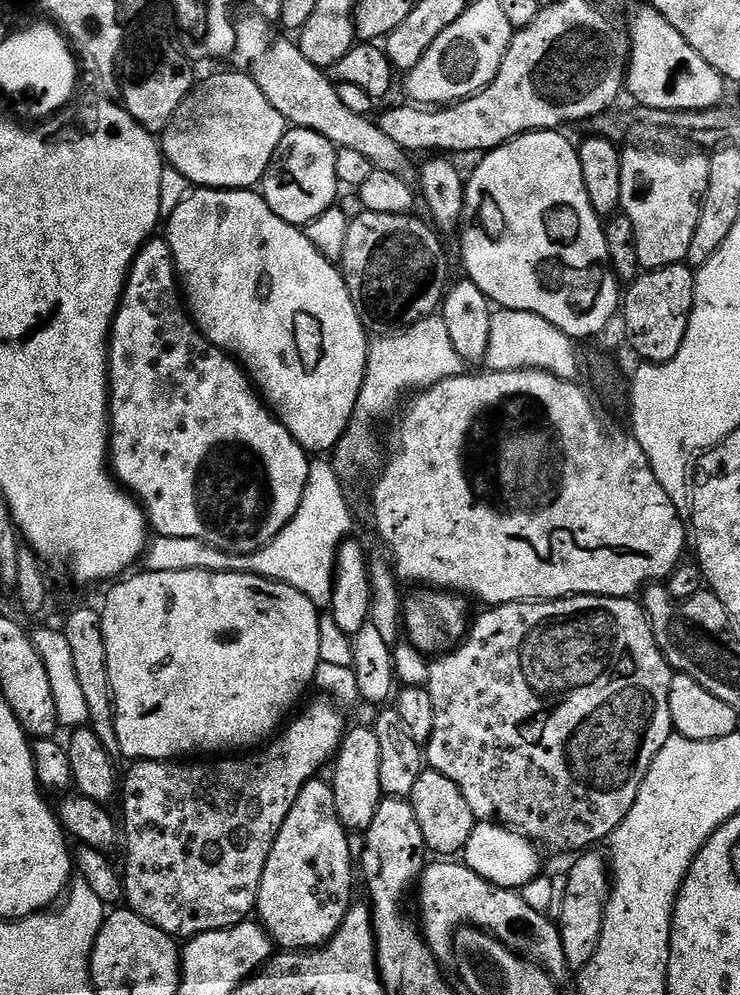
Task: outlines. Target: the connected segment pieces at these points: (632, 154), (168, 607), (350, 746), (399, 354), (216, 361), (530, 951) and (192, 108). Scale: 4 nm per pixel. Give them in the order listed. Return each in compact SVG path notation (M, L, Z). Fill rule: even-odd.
M624 148L620 154L623 215L634 222L638 240L638 262L641 269L665 268L687 261L690 241L700 217L700 203L708 185L709 157L692 150L689 156L675 156L656 148ZM704 155L704 156L703 156Z
M141 570L137 576L131 576L109 587L113 588L109 590L108 597L104 600L104 608L99 609L102 634L106 638L106 666L110 670L110 686L116 703L116 733L120 756L124 758L129 756L129 761L132 762L138 760L176 762L181 758L191 757L188 756L191 752L236 754L241 750L252 750L263 745L285 723L289 715L287 712L303 698L304 691L308 687L310 689L313 687L315 671L318 670L320 663L319 618L322 615L321 609L317 608L314 602L310 602L306 594L294 590L294 586L286 586L277 580L267 580L254 574L207 572L206 570L174 570L173 572Z
M375 727L352 728L345 731L340 741L340 751L334 757L336 769L330 775L330 783L334 790L334 806L338 810L338 818L352 834L367 832L370 822L374 822L374 814L378 814L378 806L385 799L382 794L380 749Z
M441 315L428 316L401 332L373 339L369 345L367 372L347 430L334 449L334 457L346 468L372 468L379 458L378 424L397 406L402 394L427 390L440 381L465 373L466 362L454 350Z
M153 238L147 240L140 247L140 252L134 258L132 269L128 272L128 281L124 283L124 296L120 299L120 308L116 312L116 316L112 319L112 335L108 342L108 386L110 389L110 468L114 473L117 481L125 489L128 489L142 503L147 516L150 528L156 536L169 536L170 538L198 538L202 542L212 544L218 550L223 552L233 552L236 555L244 555L250 552L257 552L262 546L266 546L277 534L286 526L286 522L290 522L290 518L294 518L294 514L298 510L298 506L302 502L302 494L308 485L308 466L310 463L309 453L304 451L298 441L288 433L286 426L282 426L279 420L272 415L271 411L266 407L263 399L258 395L257 389L254 387L251 379L238 367L237 361L229 356L227 352L215 348L210 341L204 337L199 328L196 327L191 315L186 311L185 305L182 303L181 297L178 295L178 277L176 274L176 263L172 260L172 251L168 245L167 239Z
M440 858L435 862L437 864L425 863L418 881L418 892L420 888L419 927L422 929L422 938L428 944L428 949L436 955L437 961L453 959L452 941L458 929L471 926L489 932L511 952L540 965L553 978L560 978L563 972L569 971L566 950L562 950L560 926L551 915L533 910L520 897L519 891L491 884L463 862L452 864L456 862L448 858Z
M220 72L209 80L202 79L195 85L191 95L187 96L177 112L162 131L158 143L167 163L178 174L188 179L189 185L200 188L222 188L225 190L252 190L263 181L266 170L288 131L288 121L270 106L270 98L262 94L258 82L244 72Z

